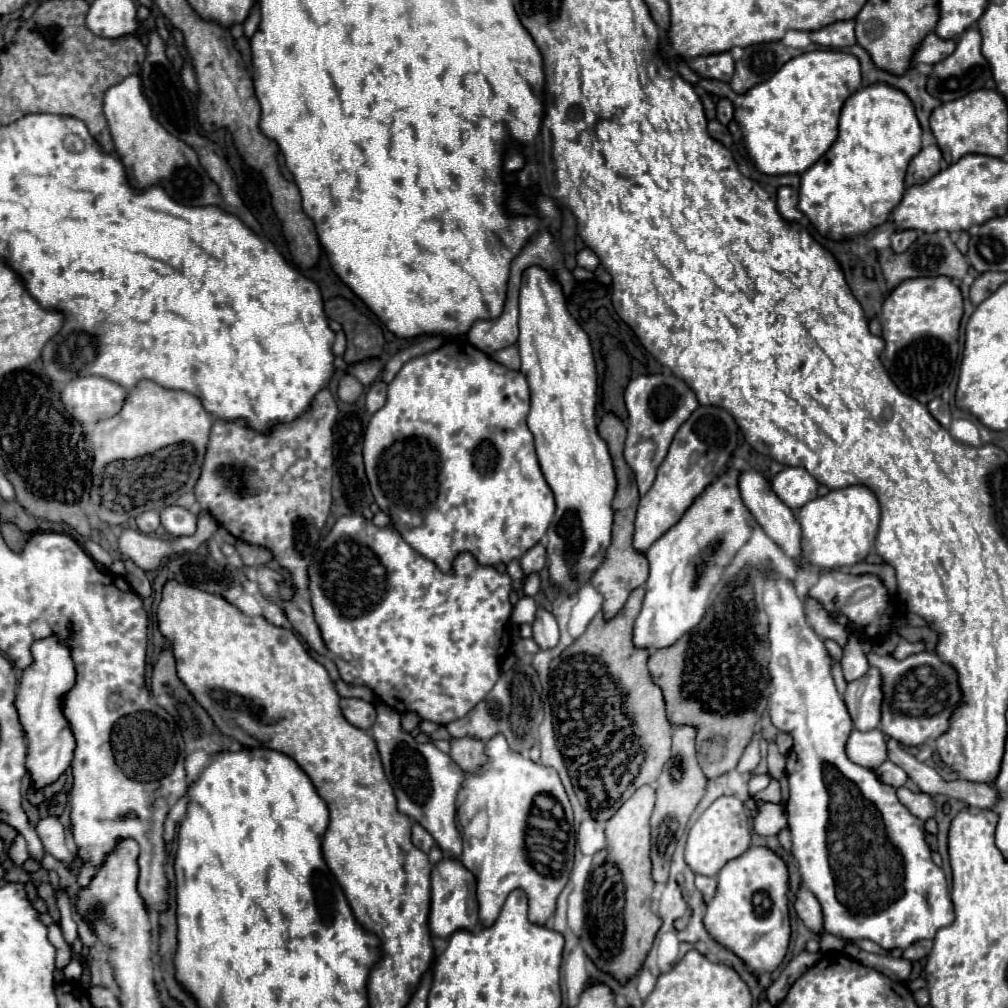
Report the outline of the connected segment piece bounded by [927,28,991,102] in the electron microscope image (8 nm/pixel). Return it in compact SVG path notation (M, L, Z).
M969 28L955 46L955 52L951 56L947 56L945 60L937 62L937 66L933 66L933 72L927 78L927 92L941 102L949 102L949 100L957 100L969 92L981 90L985 86L985 82L991 78L991 68L987 64L987 60L981 54L981 34L977 28Z

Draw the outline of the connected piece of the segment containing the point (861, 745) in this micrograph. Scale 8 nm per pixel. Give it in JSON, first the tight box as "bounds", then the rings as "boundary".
{"bounds":[847,728,887,770],"boundary":[[[879,728],[869,732],[853,730],[847,740],[847,756],[859,766],[875,770],[887,760],[887,744],[883,732]]]}

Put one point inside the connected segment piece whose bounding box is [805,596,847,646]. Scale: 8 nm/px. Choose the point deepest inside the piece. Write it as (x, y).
(816, 614)

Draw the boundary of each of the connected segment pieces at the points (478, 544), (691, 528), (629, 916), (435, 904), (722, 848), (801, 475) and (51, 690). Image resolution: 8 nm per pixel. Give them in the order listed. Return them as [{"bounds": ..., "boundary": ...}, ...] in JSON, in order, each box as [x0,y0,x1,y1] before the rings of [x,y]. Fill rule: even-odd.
[{"bounds":[363,340,555,572],"boundary":[[[449,340],[445,342],[443,348],[429,352],[425,356],[417,356],[413,360],[409,360],[399,374],[395,376],[395,380],[389,384],[387,388],[387,404],[373,414],[367,432],[365,432],[365,440],[363,440],[363,458],[365,458],[365,472],[375,496],[375,502],[379,504],[381,510],[405,520],[401,534],[403,538],[425,558],[429,558],[431,562],[435,562],[435,566],[441,572],[451,572],[451,562],[459,552],[471,552],[481,564],[487,566],[495,566],[499,562],[509,564],[515,558],[521,558],[531,546],[535,546],[537,542],[543,540],[553,514],[555,514],[555,498],[553,492],[549,488],[549,484],[543,478],[543,472],[539,468],[537,462],[537,454],[535,454],[535,444],[533,444],[533,434],[527,428],[527,414],[529,414],[529,386],[527,380],[523,376],[523,372],[517,370],[509,370],[503,364],[491,360],[485,352],[477,350],[475,346],[471,346],[467,340]],[[405,490],[405,500],[409,498],[407,492],[417,492],[413,500],[407,500],[407,504],[401,508],[401,492]]]},{"bounds":[633,468,753,648],"boundary":[[[731,468],[719,480],[709,484],[683,514],[683,518],[645,552],[649,560],[649,578],[645,582],[643,608],[633,628],[635,648],[669,648],[701,622],[711,590],[721,578],[721,572],[731,564],[739,548],[753,532],[749,526],[751,512],[745,508],[739,496],[737,478],[739,472]],[[717,542],[719,546],[711,550],[711,546]]]},{"bounds":[581,786,661,984],"boundary":[[[641,786],[605,824],[607,858],[591,874],[591,888],[587,890],[587,918],[581,934],[581,946],[593,964],[611,974],[619,984],[627,984],[643,966],[661,918],[651,912],[651,830],[649,818],[655,804],[653,786]]]},{"bounds":[429,858,477,938],"boundary":[[[443,858],[441,862],[433,864],[431,870],[431,916],[429,926],[431,934],[439,938],[449,938],[449,934],[465,928],[475,930],[477,918],[477,896],[475,896],[475,876],[469,872],[457,858]]]},{"bounds":[685,796,751,876],"boundary":[[[721,796],[691,826],[685,844],[685,862],[695,874],[717,876],[723,864],[741,856],[749,848],[749,844],[751,844],[751,828],[747,822],[743,802],[735,796]]]},{"bounds":[773,466,817,508],"boundary":[[[787,466],[773,478],[775,494],[789,506],[801,508],[817,498],[817,480],[801,466]]]},{"bounds":[15,634,75,788],"boundary":[[[57,634],[47,638],[39,638],[31,644],[33,662],[23,670],[15,706],[19,712],[21,726],[27,734],[27,770],[31,772],[31,780],[37,788],[55,782],[73,760],[75,738],[69,726],[69,720],[63,714],[65,708],[65,694],[75,686],[75,666],[71,658],[71,648],[59,640]]]}]

